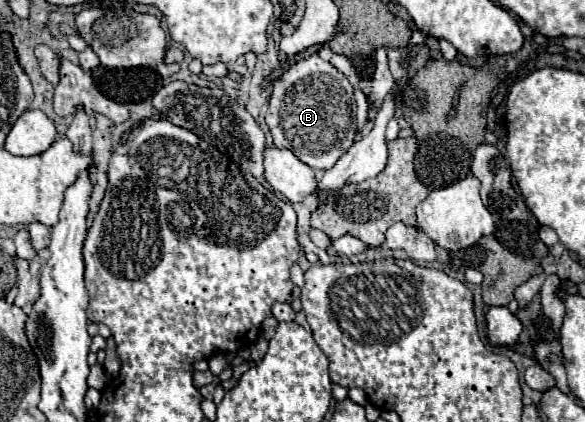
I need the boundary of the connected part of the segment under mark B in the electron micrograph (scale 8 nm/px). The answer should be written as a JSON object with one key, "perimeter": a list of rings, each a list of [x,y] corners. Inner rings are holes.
{"perimeter":[[[319,53],[295,63],[279,79],[273,81],[269,109],[265,121],[271,129],[273,143],[279,149],[289,149],[297,159],[313,169],[331,169],[355,141],[355,95],[349,79],[337,71]]]}

